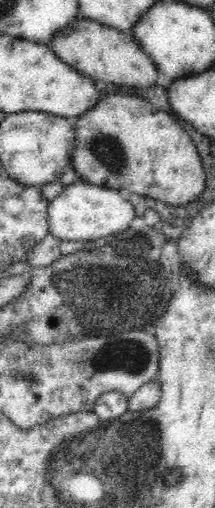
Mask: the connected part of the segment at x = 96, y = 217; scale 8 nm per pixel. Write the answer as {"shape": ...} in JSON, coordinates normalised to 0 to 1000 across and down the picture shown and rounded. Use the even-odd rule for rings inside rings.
{"shape":[[[363,356],[316,362],[256,390],[223,396],[219,435],[233,461],[260,465],[260,469],[279,469],[279,472],[423,474],[507,459],[553,459],[586,453],[623,419],[623,406],[609,404],[605,396],[563,386],[558,376]]]}

